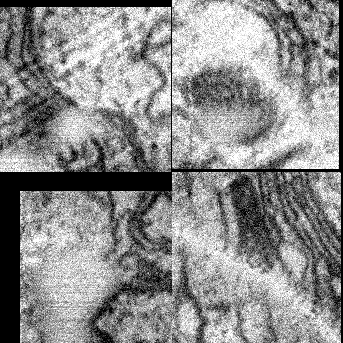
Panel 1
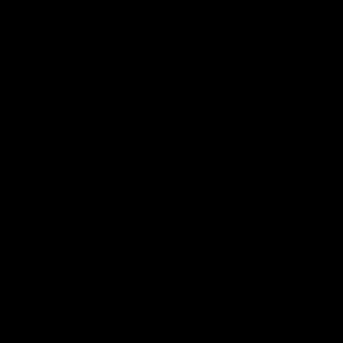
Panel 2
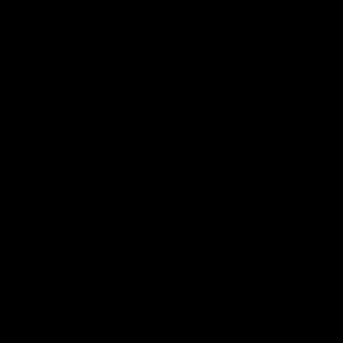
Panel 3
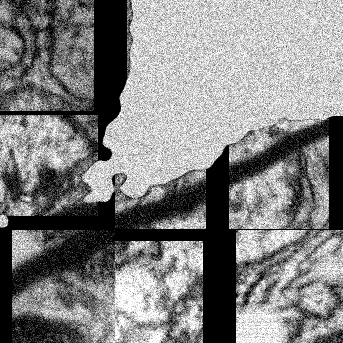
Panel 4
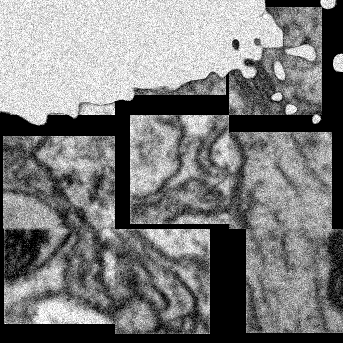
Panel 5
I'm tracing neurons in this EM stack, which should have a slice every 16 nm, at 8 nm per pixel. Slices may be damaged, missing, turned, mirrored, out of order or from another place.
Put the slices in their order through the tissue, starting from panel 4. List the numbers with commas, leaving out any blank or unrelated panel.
4, 5, 1

